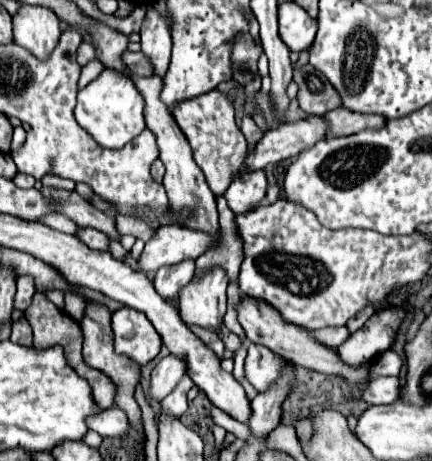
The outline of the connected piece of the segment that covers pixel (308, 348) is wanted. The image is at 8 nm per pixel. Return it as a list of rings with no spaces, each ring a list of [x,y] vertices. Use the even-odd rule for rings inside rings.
[[[244,299],[238,305],[238,321],[242,325],[242,329],[246,331],[246,337],[252,343],[264,343],[264,347],[268,347],[270,351],[278,353],[280,357],[284,357],[286,361],[292,361],[296,365],[304,365],[308,369],[320,371],[320,373],[334,373],[334,375],[342,375],[346,377],[350,383],[362,383],[368,379],[368,369],[366,367],[346,367],[346,363],[342,363],[336,353],[332,349],[322,347],[320,343],[314,343],[314,339],[310,339],[310,331],[286,323],[280,313],[268,305],[266,301],[256,301],[256,299]]]

